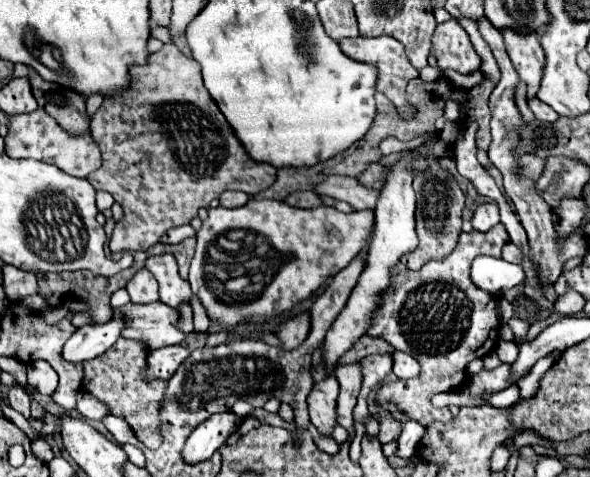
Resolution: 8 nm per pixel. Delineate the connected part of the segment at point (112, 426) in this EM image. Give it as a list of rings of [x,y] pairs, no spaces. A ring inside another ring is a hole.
[[[107,415],[107,417],[103,419],[103,425],[105,425],[107,431],[115,437],[117,443],[131,443],[131,445],[137,445],[137,447],[141,445],[139,439],[135,437],[135,433],[127,427],[127,423],[123,423],[123,419],[113,417],[113,415]]]

